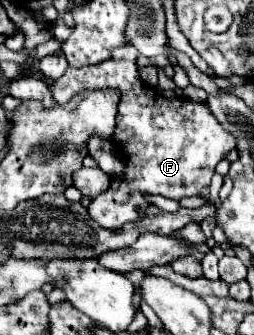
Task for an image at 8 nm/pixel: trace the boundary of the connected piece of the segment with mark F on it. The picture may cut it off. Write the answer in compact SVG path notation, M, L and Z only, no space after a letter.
M123 45L117 47L111 53L111 59L99 63L99 65L91 65L87 69L75 69L75 67L67 67L65 75L59 77L55 81L55 85L51 85L51 93L55 97L55 103L63 105L67 103L73 95L89 91L89 89L119 89L121 91L121 107L119 113L121 117L117 117L117 131L115 131L115 143L119 143L120 149L125 153L125 175L127 179L113 179L111 187L97 195L93 199L93 203L89 205L89 213L91 217L105 229L117 231L121 229L125 223L129 221L139 221L139 217L143 217L145 209L149 207L149 203L143 199L141 191L147 193L155 193L155 195L163 195L169 199L179 201L181 197L191 197L191 195L199 195L205 187L209 187L211 177L215 173L215 165L227 157L229 151L233 151L237 147L237 139L225 131L219 121L215 119L215 115L209 111L209 107L205 103L193 103L187 99L165 99L161 93L157 93L155 89L149 89L141 83L141 77L137 73L137 49L131 45Z

